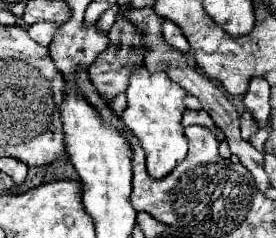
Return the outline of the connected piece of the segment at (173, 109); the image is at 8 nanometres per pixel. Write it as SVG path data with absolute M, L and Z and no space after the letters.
M146 67L136 69L130 77L130 85L126 89L128 97L128 107L120 115L122 123L136 135L140 141L144 153L146 153L146 169L152 179L162 179L166 177L180 161L184 161L188 147L186 147L186 137L184 137L184 127L182 127L182 113L186 111L184 107L184 97L186 91L180 89L180 85L168 81L166 73L156 71L148 73Z

